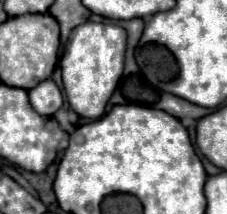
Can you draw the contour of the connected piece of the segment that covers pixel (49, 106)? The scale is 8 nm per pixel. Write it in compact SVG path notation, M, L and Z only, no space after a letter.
M52 79L42 81L40 85L36 85L34 89L28 91L28 95L30 95L32 107L34 107L40 115L46 115L46 117L54 115L54 113L62 107L62 103L64 103L62 93L60 93L60 89L56 87L56 83L54 83Z

